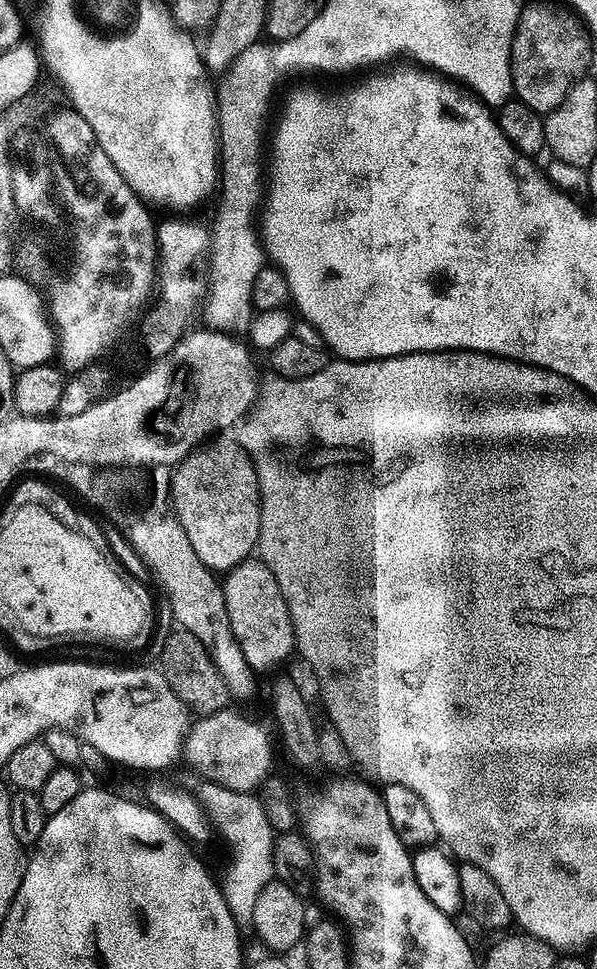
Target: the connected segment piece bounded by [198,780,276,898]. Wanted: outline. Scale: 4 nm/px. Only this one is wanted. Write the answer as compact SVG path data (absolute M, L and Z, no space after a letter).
M204 780L198 788L200 801L208 811L215 831L224 835L226 843L232 847L232 880L223 881L225 893L236 896L254 898L276 875L272 865L272 841L274 833L272 823L264 809L259 795L238 790L226 790L226 786L215 784L212 780Z

